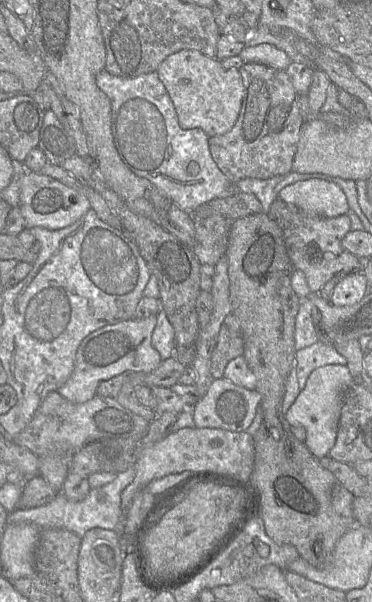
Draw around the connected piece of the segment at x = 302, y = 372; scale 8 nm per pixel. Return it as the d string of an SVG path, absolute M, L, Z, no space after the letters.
M318 340L311 346L296 350L294 367L300 390L306 386L313 370L330 364L347 365L346 358L331 344Z

